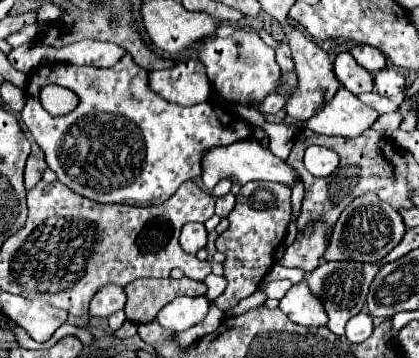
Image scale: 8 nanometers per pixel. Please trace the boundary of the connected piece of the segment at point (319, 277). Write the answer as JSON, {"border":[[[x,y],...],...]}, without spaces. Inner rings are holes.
{"border":[[[323,262],[319,268],[315,268],[307,276],[309,288],[313,288],[313,292],[317,292],[317,296],[321,296],[321,300],[325,304],[325,310],[329,314],[327,328],[335,336],[343,336],[343,330],[345,330],[347,320],[353,318],[355,314],[359,314],[363,310],[369,284],[371,284],[373,276],[377,274],[377,270],[379,270],[379,264],[363,264],[363,262]]]}

